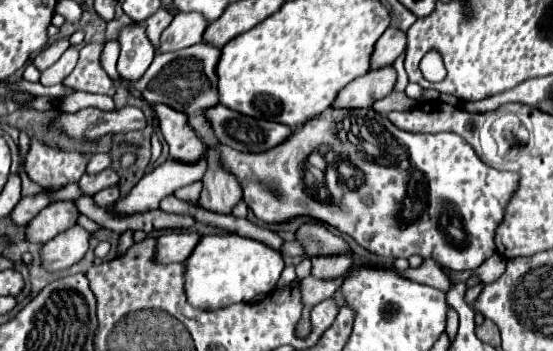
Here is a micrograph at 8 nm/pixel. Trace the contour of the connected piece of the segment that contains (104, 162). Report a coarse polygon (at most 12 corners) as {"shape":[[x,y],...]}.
{"shape":[[96,153],[90,157],[86,173],[98,173],[112,163],[110,153]]}

